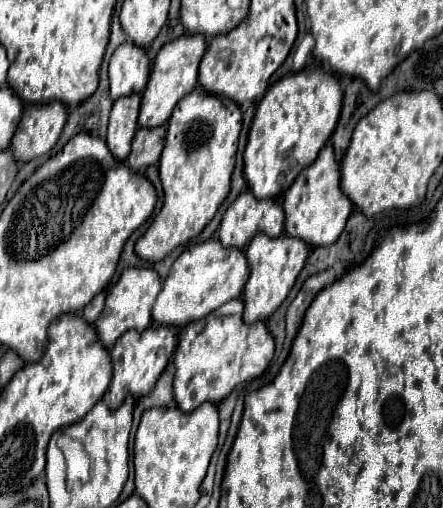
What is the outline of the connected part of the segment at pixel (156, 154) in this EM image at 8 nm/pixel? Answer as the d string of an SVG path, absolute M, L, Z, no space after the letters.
M155 127L155 129L137 129L137 137L133 139L133 151L127 159L127 165L131 169L143 171L149 165L155 165L161 157L161 151L165 147L165 137L167 137L167 127Z

